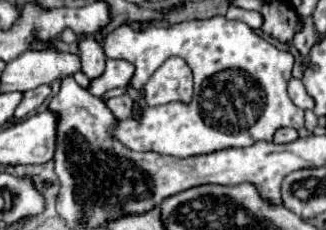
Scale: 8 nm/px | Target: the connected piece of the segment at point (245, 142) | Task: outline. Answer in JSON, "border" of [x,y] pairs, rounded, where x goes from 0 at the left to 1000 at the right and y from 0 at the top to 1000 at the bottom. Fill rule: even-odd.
{"border":[[[653,70],[512,122],[463,113],[408,130],[365,113],[328,148],[316,217],[328,252],[377,252],[414,287],[402,339],[414,391],[439,391],[469,313],[525,243],[555,243],[592,304],[598,391],[580,452],[518,443],[433,470],[408,443],[408,496],[420,496],[420,513],[359,522],[340,591],[396,652],[574,687],[690,643],[770,635],[794,609],[831,617],[837,583],[868,548],[929,557],[929,478],[911,470],[880,409],[880,357],[905,278],[899,235],[837,200],[745,96]]]}

